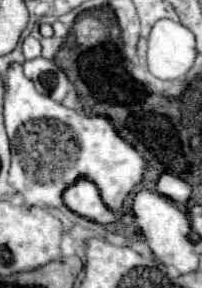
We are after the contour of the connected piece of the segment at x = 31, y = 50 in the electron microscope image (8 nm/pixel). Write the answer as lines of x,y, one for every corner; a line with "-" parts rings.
27,36
27,38
23,40
23,54
25,54
27,60
29,60
29,58
37,58
37,56
41,54
41,44
39,44
39,40
35,40
33,36

